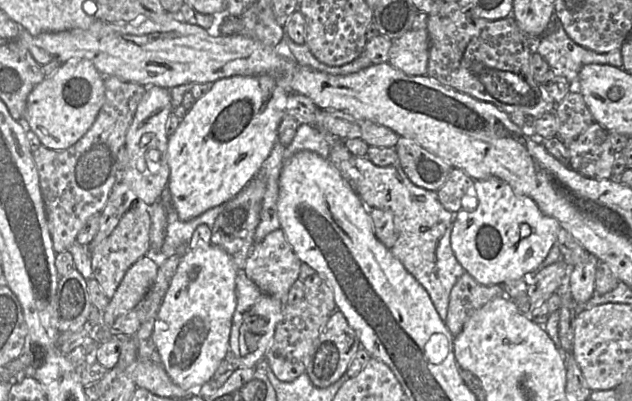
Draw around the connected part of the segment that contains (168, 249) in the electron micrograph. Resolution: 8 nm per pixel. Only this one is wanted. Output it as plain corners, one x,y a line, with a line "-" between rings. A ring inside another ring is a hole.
167,186
164,188
159,197
159,202
164,206
167,214
167,228
164,243
159,251
165,257
173,254
184,253
189,249
189,241
192,237
194,230
201,224
206,224
209,227
214,225
217,216
224,208
224,204
206,210
201,215
188,220
182,221
172,205
170,192

